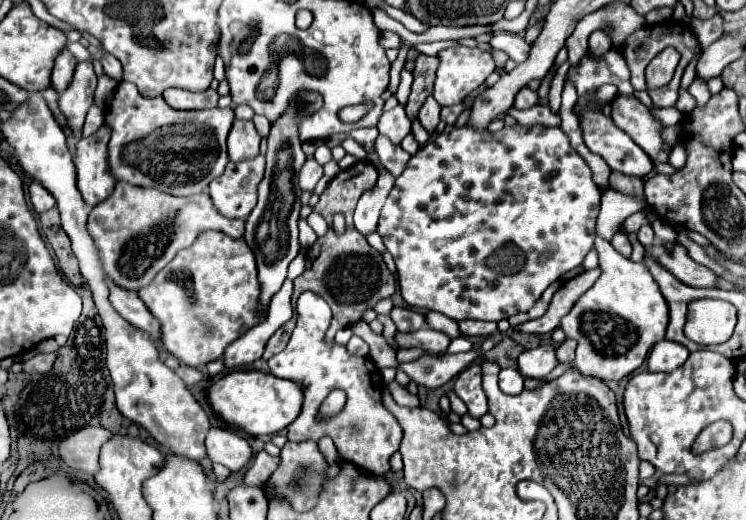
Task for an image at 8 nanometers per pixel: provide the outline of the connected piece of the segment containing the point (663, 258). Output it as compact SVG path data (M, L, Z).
M651 246L647 248L647 252L653 254L673 276L677 276L687 286L713 288L719 280L719 276L713 270L693 262L683 246L677 246L673 252L663 250L663 246Z

